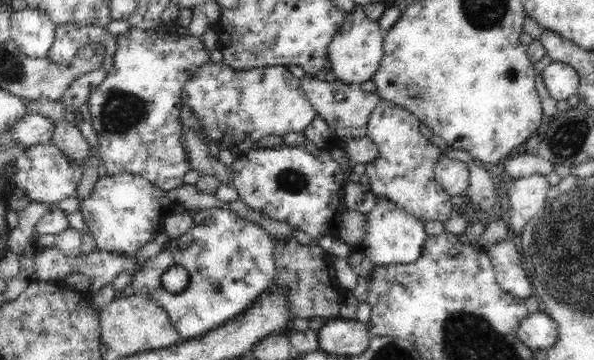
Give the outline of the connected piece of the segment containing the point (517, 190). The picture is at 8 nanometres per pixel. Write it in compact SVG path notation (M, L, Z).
M529 175L514 179L508 189L508 204L510 205L508 229L519 238L523 227L535 217L544 206L549 185L544 175Z

